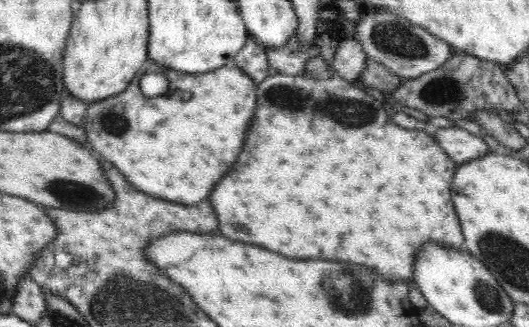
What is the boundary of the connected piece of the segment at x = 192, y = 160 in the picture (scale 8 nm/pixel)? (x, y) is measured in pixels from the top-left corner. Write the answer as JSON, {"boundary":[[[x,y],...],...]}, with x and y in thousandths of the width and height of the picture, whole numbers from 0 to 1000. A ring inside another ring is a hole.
{"boundary":[[[280,183],[229,284],[166,318],[164,355],[153,388],[181,474],[210,492],[263,584],[302,612],[348,630],[369,627],[395,602],[410,554],[440,517],[452,468],[459,462],[463,413],[486,333],[486,263],[446,202],[405,211],[399,223],[350,229]],[[278,223],[308,223],[319,245],[319,272],[301,297],[274,297],[263,260]]]}

